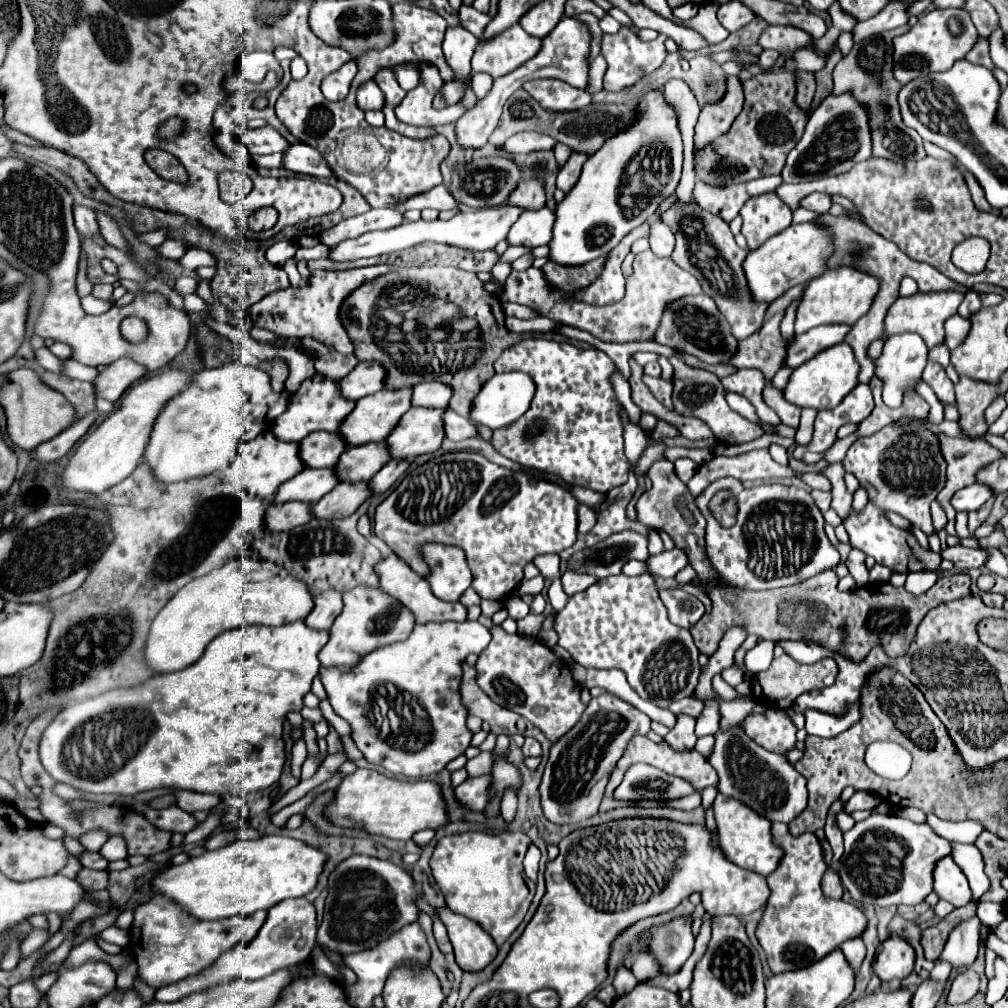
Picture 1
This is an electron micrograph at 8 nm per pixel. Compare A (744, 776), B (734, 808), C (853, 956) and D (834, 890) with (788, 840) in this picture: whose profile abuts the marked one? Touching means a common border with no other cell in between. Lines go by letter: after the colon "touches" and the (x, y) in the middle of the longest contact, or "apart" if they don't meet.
A: touches (780, 822)
B: touches (777, 847)
C: touches (849, 938)
D: touches (823, 892)

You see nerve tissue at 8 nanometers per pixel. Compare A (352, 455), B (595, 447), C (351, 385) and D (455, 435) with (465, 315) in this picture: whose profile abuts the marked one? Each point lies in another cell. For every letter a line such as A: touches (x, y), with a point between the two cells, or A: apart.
A: apart
B: touches (519, 343)
C: touches (381, 365)
D: touches (457, 413)

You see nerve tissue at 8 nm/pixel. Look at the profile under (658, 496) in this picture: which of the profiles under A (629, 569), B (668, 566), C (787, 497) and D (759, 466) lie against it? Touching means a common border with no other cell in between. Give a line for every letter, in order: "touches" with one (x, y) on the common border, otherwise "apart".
A: apart
B: touches (684, 552)
C: touches (704, 539)
D: touches (689, 490)

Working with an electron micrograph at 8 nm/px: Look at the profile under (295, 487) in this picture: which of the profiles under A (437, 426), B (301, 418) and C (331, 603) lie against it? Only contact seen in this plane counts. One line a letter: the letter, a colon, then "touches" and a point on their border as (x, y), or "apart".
A: apart
B: apart
C: apart

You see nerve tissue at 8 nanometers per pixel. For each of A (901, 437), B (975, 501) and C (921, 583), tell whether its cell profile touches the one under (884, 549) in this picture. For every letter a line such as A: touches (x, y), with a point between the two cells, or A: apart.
A: touches (876, 505)
B: apart
C: touches (923, 570)

